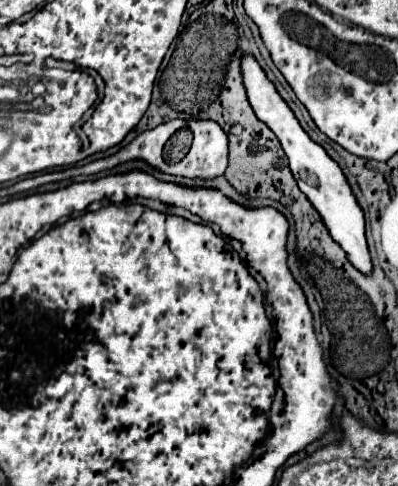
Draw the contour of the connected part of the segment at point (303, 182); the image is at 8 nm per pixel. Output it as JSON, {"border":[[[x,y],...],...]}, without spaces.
{"border":[[[245,53],[241,57],[241,75],[243,75],[243,85],[247,89],[247,97],[249,97],[249,103],[255,111],[255,115],[265,125],[269,125],[269,129],[277,135],[285,155],[289,157],[289,167],[297,179],[301,191],[307,195],[307,199],[313,203],[313,207],[321,213],[321,219],[327,225],[331,237],[343,247],[349,261],[357,269],[361,269],[363,273],[369,273],[371,271],[371,259],[369,259],[367,241],[365,241],[363,211],[357,205],[355,195],[353,195],[341,167],[327,155],[327,151],[321,145],[313,143],[313,139],[303,131],[297,117],[293,115],[293,111],[283,101],[283,97],[279,95],[275,85],[267,79],[265,71],[261,69],[261,65],[255,61],[255,57],[251,53]]]}

